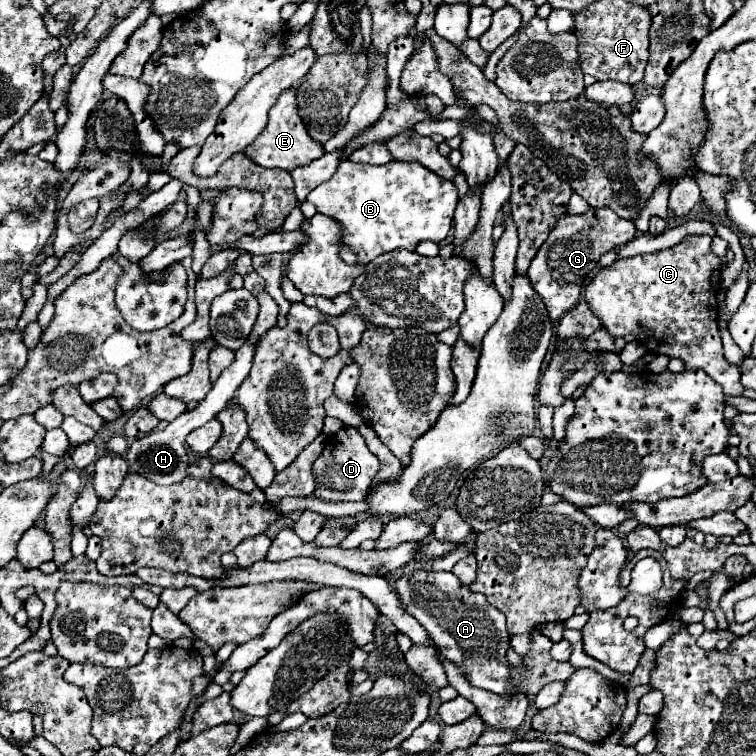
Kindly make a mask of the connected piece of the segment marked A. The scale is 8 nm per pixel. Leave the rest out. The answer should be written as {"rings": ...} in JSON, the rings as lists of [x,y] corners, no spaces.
{"rings":[[[424,568],[402,574],[392,588],[398,594],[402,608],[426,628],[440,654],[456,662],[460,670],[468,674],[472,686],[508,696],[512,678],[510,664],[506,660],[506,652],[510,648],[506,616],[498,608],[490,606],[484,594],[472,592],[470,586],[462,584],[450,572],[428,572]]]}

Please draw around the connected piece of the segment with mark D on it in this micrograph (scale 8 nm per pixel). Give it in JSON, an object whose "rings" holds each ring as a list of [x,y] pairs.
{"rings":[[[342,428],[334,438],[324,446],[324,452],[314,462],[316,490],[314,496],[324,502],[358,502],[364,500],[364,494],[380,470],[380,460],[368,450],[362,434],[356,428]]]}

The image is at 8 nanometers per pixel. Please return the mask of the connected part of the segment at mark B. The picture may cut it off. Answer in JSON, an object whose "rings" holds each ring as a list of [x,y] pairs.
{"rings":[[[342,160],[338,164],[334,176],[330,180],[322,182],[320,186],[316,186],[308,194],[306,200],[312,202],[320,214],[336,218],[342,224],[344,244],[348,244],[356,250],[360,264],[368,264],[378,254],[384,254],[388,250],[396,250],[396,248],[414,250],[416,244],[422,240],[442,242],[452,228],[454,210],[456,210],[456,202],[458,202],[458,188],[454,186],[452,180],[446,180],[446,178],[434,174],[432,170],[428,170],[426,166],[422,166],[418,162],[392,160],[388,164],[374,166],[374,164],[362,164],[362,162],[354,164],[350,160]]]}

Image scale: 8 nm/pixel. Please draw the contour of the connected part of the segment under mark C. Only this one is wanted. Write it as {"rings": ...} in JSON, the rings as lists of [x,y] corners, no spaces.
{"rings":[[[686,236],[680,244],[660,252],[620,258],[594,276],[594,280],[586,286],[584,296],[612,338],[636,334],[652,354],[668,354],[670,358],[684,360],[686,368],[702,368],[724,388],[726,396],[740,396],[744,390],[740,382],[740,370],[730,366],[722,352],[716,300],[716,294],[720,292],[720,258],[712,252],[710,244],[710,236]]]}

